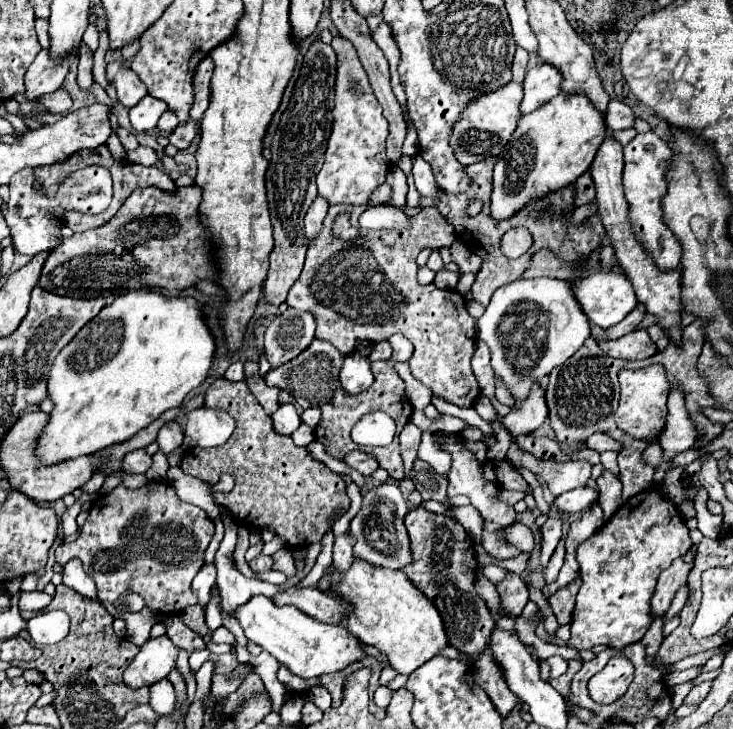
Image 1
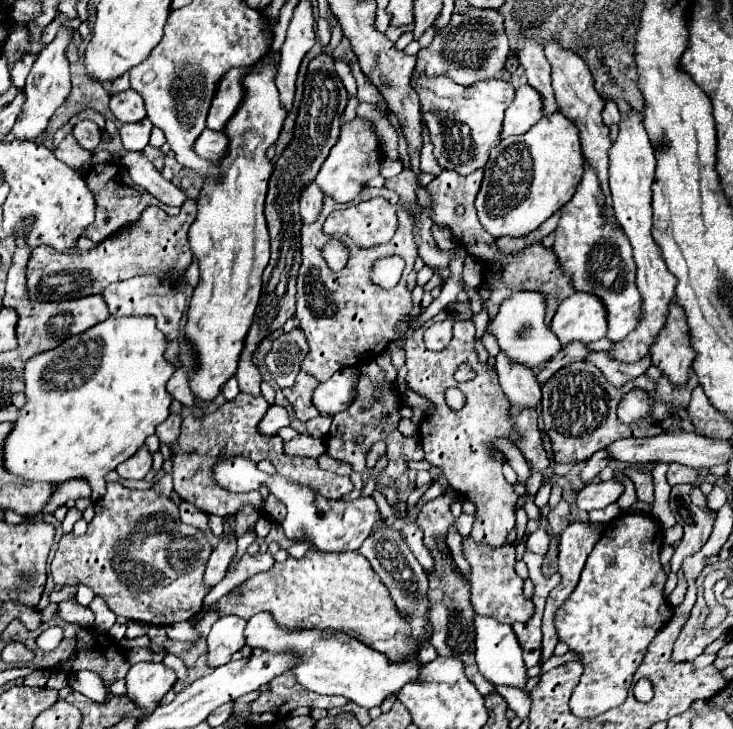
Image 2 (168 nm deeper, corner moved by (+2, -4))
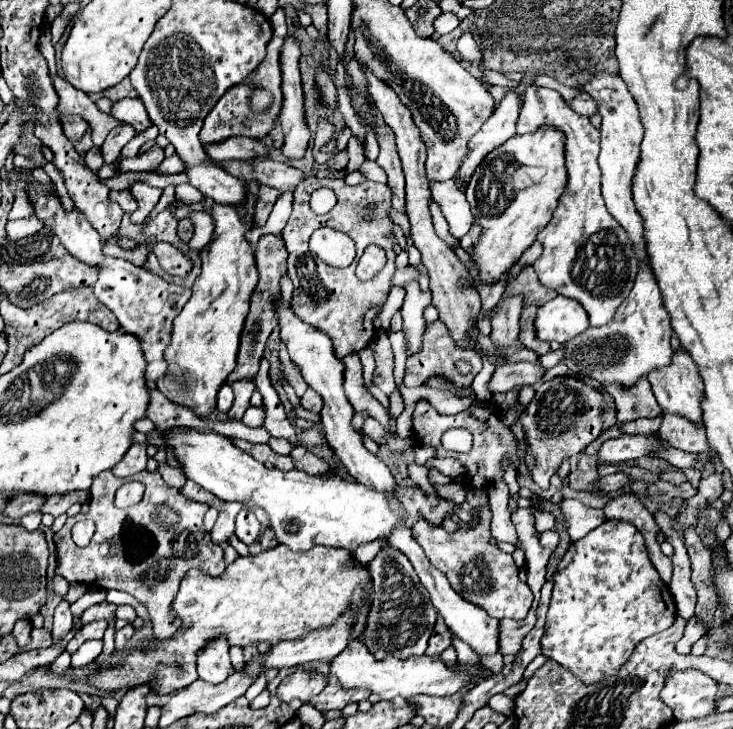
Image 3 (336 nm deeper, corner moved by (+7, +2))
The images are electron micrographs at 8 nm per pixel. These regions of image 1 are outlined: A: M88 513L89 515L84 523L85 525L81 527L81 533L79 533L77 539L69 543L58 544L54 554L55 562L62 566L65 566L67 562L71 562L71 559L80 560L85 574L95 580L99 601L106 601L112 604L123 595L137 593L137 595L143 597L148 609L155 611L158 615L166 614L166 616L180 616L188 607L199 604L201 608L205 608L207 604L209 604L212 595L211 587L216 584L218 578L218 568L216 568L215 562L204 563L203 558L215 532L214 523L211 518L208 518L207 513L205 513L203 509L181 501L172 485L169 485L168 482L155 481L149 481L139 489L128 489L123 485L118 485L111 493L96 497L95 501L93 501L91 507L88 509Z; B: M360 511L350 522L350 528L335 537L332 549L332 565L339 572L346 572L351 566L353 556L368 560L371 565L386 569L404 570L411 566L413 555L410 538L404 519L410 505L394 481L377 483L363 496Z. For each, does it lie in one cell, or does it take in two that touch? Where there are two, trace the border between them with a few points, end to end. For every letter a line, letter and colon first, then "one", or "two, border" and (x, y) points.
A: two, border (204, 563), (196, 572), (191, 582), (191, 590), (198, 603)
B: two, border (350, 528), (349, 533), (354, 539), (352, 547), (354, 555)

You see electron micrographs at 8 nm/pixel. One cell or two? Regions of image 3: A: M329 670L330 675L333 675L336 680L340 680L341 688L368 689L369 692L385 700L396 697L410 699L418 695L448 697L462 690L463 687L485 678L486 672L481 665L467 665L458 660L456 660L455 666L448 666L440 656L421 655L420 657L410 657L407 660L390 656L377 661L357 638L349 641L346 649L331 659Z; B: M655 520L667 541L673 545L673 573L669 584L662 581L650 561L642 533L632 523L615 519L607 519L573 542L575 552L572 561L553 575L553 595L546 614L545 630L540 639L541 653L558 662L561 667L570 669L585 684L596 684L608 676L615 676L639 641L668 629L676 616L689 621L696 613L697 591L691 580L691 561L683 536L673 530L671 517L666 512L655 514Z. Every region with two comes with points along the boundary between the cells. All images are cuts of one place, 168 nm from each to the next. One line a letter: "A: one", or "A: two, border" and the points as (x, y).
A: one
B: two, border (668, 584), (668, 591), (671, 594), (677, 615)

